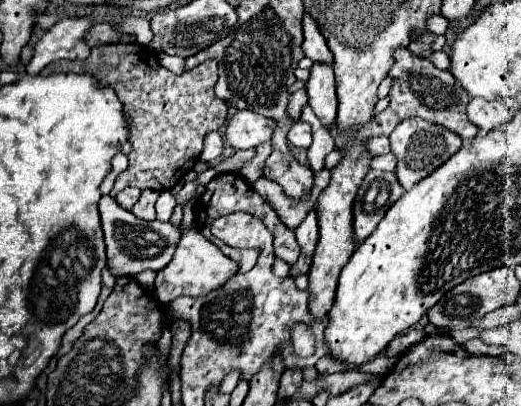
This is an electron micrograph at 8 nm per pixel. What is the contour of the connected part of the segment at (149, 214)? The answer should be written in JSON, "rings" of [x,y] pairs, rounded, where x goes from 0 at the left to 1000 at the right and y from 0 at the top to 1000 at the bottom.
{"rings":[[[273,468],[269,493],[253,512],[253,527],[265,532],[265,537],[273,537],[273,542],[299,542],[299,517],[296,517],[299,488],[303,488],[303,473],[296,473],[296,468]]]}

